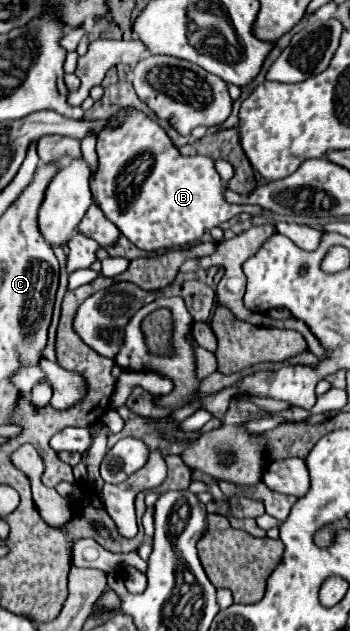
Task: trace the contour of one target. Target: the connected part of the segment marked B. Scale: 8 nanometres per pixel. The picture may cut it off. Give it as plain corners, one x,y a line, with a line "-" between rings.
122,110
114,114
122,124
112,130
104,128
98,136
96,152
98,152
98,172
90,180
92,196
104,210
106,218
116,224
116,228
140,250
162,250
162,248
176,248
188,242
196,242
204,230
220,226
228,222
238,212
248,212
252,216
260,216
264,208
258,206
236,206
228,204
222,198
222,180
214,170
214,160
206,156
182,156
174,144
170,142
168,134
146,114
136,110

